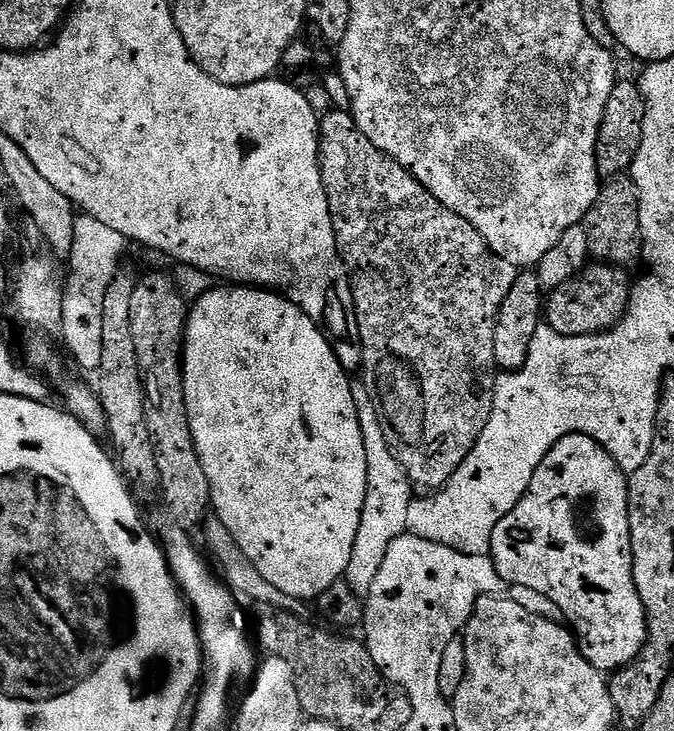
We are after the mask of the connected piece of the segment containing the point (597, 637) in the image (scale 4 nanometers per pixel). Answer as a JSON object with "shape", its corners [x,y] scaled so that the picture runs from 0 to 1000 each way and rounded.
{"shape":[[[852,594],[834,599],[816,614],[810,627],[804,627],[804,637],[798,637],[798,643],[792,643],[792,654],[786,654],[786,665],[769,687],[769,692],[763,692],[763,698],[757,698],[757,703],[751,703],[751,709],[745,709],[745,714],[739,714],[739,720],[733,720],[727,762],[737,774],[739,785],[743,787],[754,802],[761,799],[786,802],[786,807],[798,807],[798,813],[810,813],[810,818],[816,818],[816,824],[822,824],[822,829],[828,829],[828,834],[834,834],[841,858],[849,869],[855,871],[856,881],[861,882],[861,893],[869,900],[869,906],[875,906],[875,911],[881,911],[887,918],[907,922],[927,914],[955,888],[955,880],[961,876],[961,845],[955,840],[953,818],[947,813],[941,785],[938,784],[938,732],[935,731],[935,709],[932,707],[932,651],[920,642],[917,632],[911,632],[905,620],[875,598]]]}

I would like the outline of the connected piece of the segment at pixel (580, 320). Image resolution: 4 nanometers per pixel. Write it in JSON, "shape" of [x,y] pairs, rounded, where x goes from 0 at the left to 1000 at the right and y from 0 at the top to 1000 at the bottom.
{"shape":[[[874,360],[852,380],[834,386],[834,391],[818,395],[810,405],[810,443],[835,460],[881,460],[901,456],[923,434],[932,431],[932,410],[938,405],[933,373],[908,361]]]}

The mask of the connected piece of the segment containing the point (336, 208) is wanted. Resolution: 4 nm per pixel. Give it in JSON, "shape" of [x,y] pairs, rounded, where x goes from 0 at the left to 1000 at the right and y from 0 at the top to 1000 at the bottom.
{"shape":[[[491,150],[478,159],[475,167],[475,237],[481,244],[481,259],[487,267],[487,280],[493,289],[493,302],[499,311],[499,335],[504,339],[504,352],[510,354],[510,368],[516,371],[516,389],[522,393],[525,424],[531,435],[534,453],[534,472],[540,480],[537,499],[537,524],[547,542],[559,557],[559,564],[568,575],[573,605],[588,624],[591,632],[599,639],[611,662],[623,670],[651,670],[659,661],[691,632],[697,616],[709,605],[715,588],[730,570],[730,532],[736,528],[739,505],[733,490],[733,451],[736,450],[736,431],[751,413],[751,402],[757,402],[757,391],[763,391],[769,369],[757,358],[736,349],[723,331],[709,320],[706,311],[691,298],[674,293],[644,265],[623,253],[611,242],[610,235],[599,230],[585,216],[579,216],[537,178],[531,178],[528,164],[521,152]]]}

